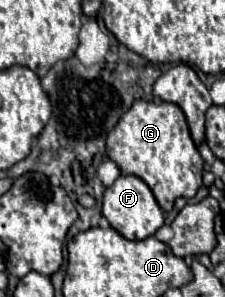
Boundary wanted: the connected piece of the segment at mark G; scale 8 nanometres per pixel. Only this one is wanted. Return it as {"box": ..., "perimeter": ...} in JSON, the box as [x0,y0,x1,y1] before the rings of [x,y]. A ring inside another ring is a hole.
{"box":[107,100,203,212],"perimeter":[[[135,100],[107,136],[107,156],[119,166],[121,174],[141,178],[165,212],[173,208],[177,198],[193,198],[203,184],[203,158],[191,140],[185,116],[177,104]]]}

